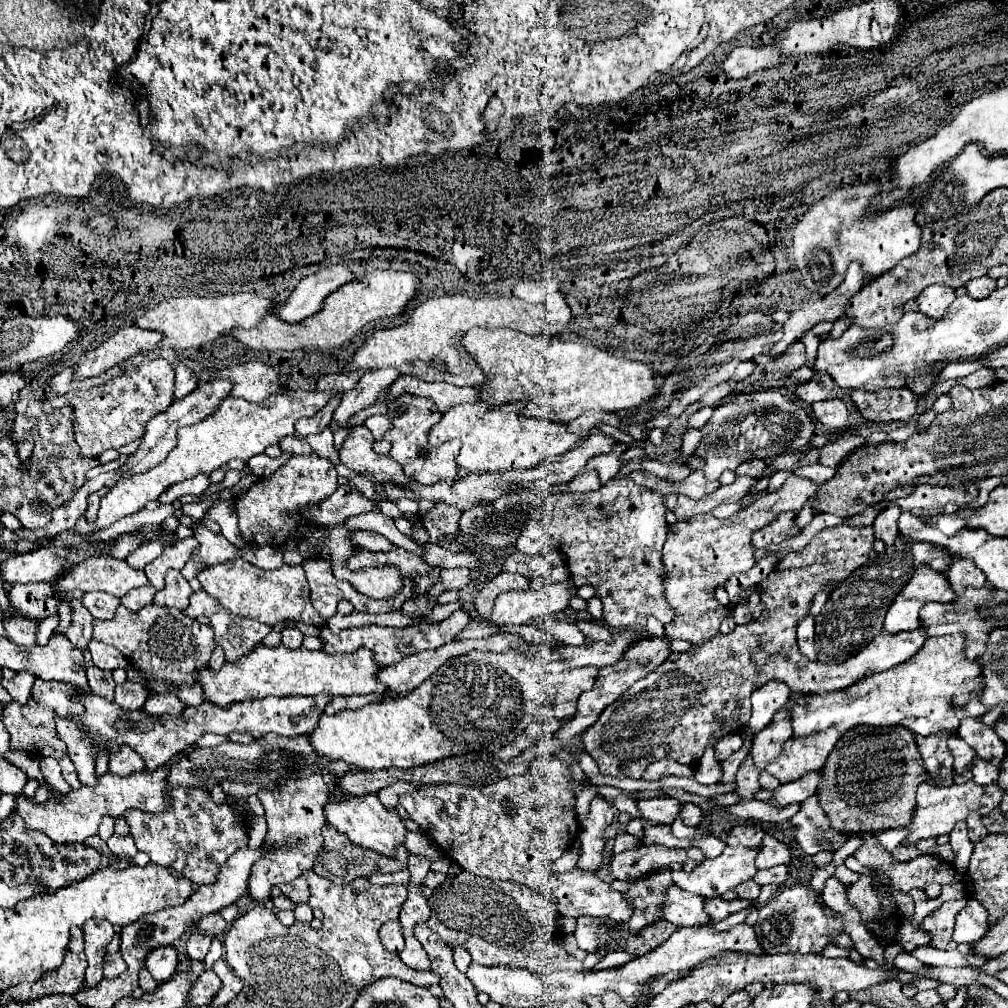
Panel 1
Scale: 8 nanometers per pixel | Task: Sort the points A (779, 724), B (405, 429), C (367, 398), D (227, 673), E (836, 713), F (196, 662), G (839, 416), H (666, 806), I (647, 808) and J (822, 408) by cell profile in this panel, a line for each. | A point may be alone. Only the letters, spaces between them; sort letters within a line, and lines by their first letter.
A
B
C
D
E
F
G J
H I

